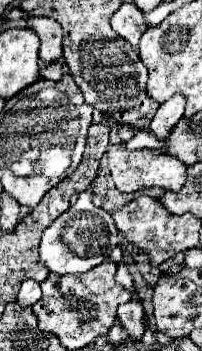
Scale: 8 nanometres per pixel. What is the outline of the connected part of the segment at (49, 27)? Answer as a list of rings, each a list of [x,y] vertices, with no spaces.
[[[30,17],[28,19],[30,29],[34,29],[42,41],[40,45],[40,59],[48,63],[56,63],[62,57],[62,27],[54,23],[54,19],[48,17]]]

